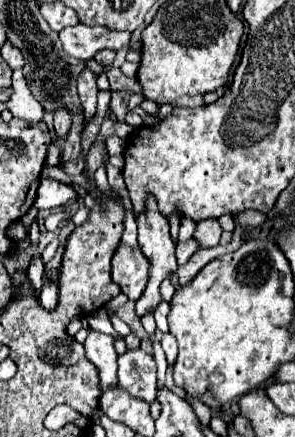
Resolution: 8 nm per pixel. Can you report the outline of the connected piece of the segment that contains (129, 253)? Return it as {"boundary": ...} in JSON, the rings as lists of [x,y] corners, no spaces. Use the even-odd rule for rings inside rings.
{"boundary":[[[119,242],[111,260],[111,278],[129,300],[139,300],[149,280],[149,262],[139,248]]]}

